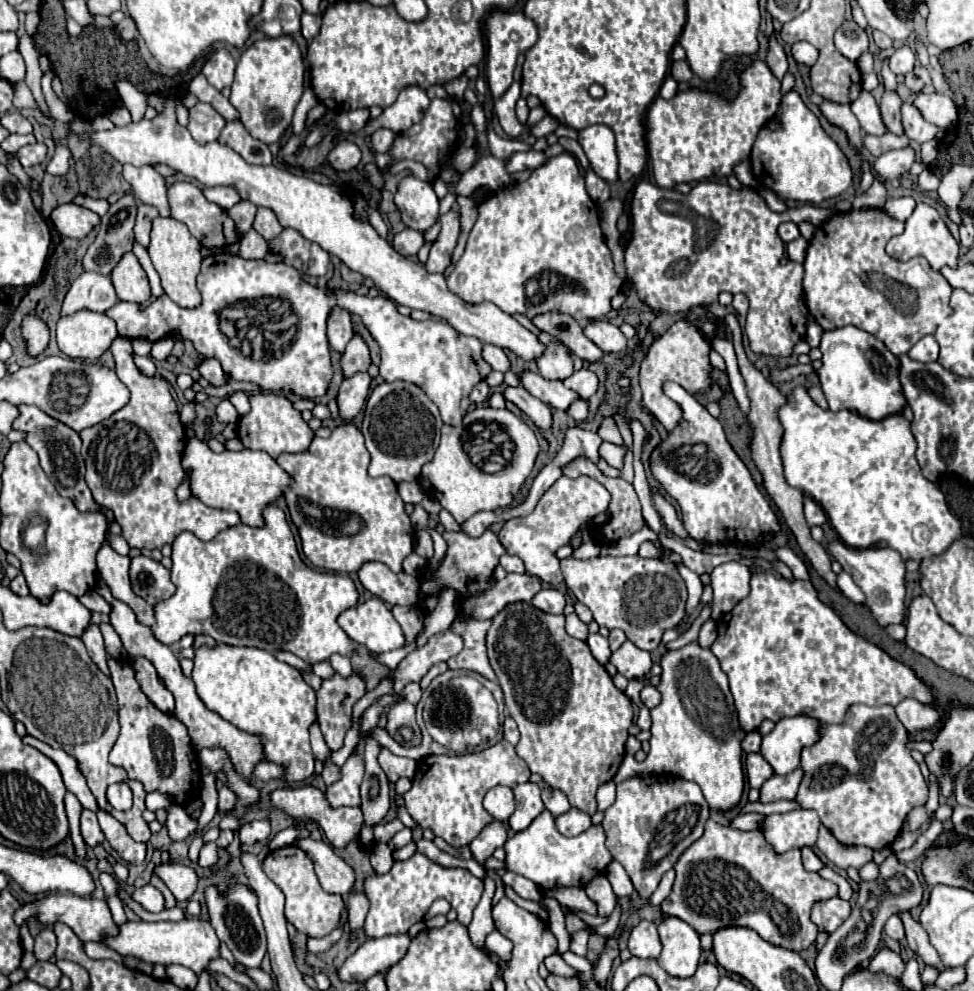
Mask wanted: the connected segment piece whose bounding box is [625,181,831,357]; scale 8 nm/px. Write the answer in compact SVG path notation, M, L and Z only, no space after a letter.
M703 181L703 183L697 183L689 195L683 195L675 189L661 189L653 183L639 183L633 191L633 199L631 199L631 209L629 209L629 215L631 215L631 241L625 249L625 271L627 275L631 277L633 281L633 287L637 289L637 295L639 299L651 307L653 311L665 311L665 313L687 313L689 309L693 307L701 307L701 305L711 305L717 295L721 291L729 291L729 293L745 293L749 297L749 313L746 315L746 324L744 332L749 337L749 345L755 353L761 353L761 355L767 355L767 357L789 357L791 355L791 349L797 341L801 341L805 337L805 331L807 331L807 325L809 321L805 319L805 309L801 305L801 279L804 277L803 264L796 263L794 261L788 261L785 265L780 265L781 257L785 253L785 243L781 241L781 237L777 235L777 227L779 223L783 221L810 221L813 225L819 226L823 221L827 221L831 217L831 209L825 209L825 207L815 207L815 205L803 205L800 208L788 208L783 213L775 213L767 207L765 199L753 191L751 187L741 187L739 191L731 189L727 183L717 183L717 181Z

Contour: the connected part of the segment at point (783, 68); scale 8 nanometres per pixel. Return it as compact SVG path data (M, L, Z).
M774 31L771 35L769 43L769 55L767 55L767 65L771 69L771 73L781 79L787 73L787 55L783 51L783 47L777 43L776 36L779 32Z

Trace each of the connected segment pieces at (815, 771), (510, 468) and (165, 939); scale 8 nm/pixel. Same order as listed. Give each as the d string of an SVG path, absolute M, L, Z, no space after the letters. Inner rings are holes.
M851 705L843 723L823 723L817 743L801 751L803 779L795 801L803 809L817 811L821 823L841 845L889 847L907 813L917 805L925 805L929 795L919 765L905 747L907 741L907 729L895 717L893 707Z
M477 405L467 411L461 425L443 425L435 457L421 471L421 487L429 497L437 499L457 523L463 523L477 511L509 507L529 477L537 453L535 433L517 415L509 409Z
M191 917L183 921L157 921L157 923L149 923L141 919L127 921L119 925L117 935L105 935L101 943L123 957L135 957L147 963L161 963L161 965L179 963L193 969L197 975L209 963L209 959L219 955L219 939L213 933L213 927L209 925L209 921L203 921L199 917Z

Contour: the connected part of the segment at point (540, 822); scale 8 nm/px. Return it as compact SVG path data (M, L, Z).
M547 809L529 825L529 829L507 839L505 853L507 869L531 879L541 891L559 887L585 887L593 877L603 873L611 861L611 853L605 849L605 833L601 833L601 825L593 825L577 837L565 837L555 829L553 815Z

